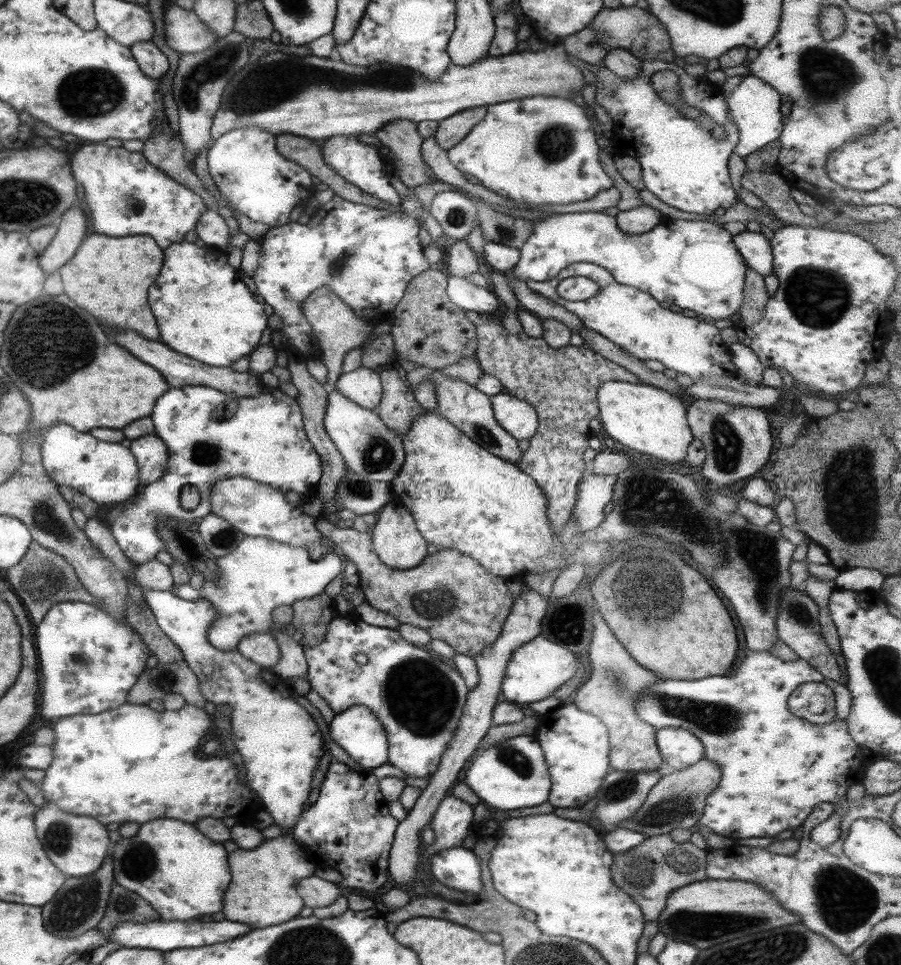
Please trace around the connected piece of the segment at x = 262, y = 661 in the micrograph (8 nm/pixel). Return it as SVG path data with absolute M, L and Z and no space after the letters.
M253 632L243 636L237 643L236 651L253 664L269 669L279 660L279 647L270 633Z

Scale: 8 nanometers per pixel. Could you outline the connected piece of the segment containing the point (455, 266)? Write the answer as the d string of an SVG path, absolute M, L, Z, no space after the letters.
M465 240L451 241L448 253L447 268L444 268L447 275L466 279L469 274L484 270L482 262L476 258L476 254L473 254Z

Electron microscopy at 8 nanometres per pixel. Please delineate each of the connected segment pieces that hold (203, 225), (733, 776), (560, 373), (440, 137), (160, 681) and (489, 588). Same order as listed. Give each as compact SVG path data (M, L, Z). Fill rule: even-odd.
M213 208L206 210L195 223L195 232L209 248L225 250L228 245L228 226L223 217Z
M746 649L745 656L739 666L735 669L735 672L731 676L707 676L697 680L673 680L673 679L655 679L651 685L643 687L639 691L639 695L635 697L635 714L639 720L653 726L655 729L673 727L681 728L696 736L703 745L705 759L717 763L719 771L721 771L721 778L719 778L719 784L715 786L715 790L705 798L705 807L703 809L703 817L699 820L699 825L707 827L709 831L716 835L732 839L747 839L747 838L769 838L775 837L780 832L785 830L796 829L800 827L805 818L812 812L815 806L820 803L829 803L834 806L835 814L844 819L847 812L847 800L845 798L846 790L851 784L862 783L862 778L865 772L866 764L864 764L866 754L849 736L847 730L847 715L849 708L851 707L851 695L846 686L837 681L831 681L824 676L821 676L817 670L811 668L805 660L798 658L793 661L782 661L780 658L771 655L768 651L765 652L753 652L753 650ZM804 682L822 682L830 687L834 694L835 701L835 720L827 722L827 724L811 724L807 720L801 720L801 718L795 718L789 708L787 708L787 697L791 695L791 692Z
M466 311L465 317L475 328L474 359L482 374L496 378L506 393L535 409L537 428L517 466L541 489L547 499L547 519L553 531L561 533L563 525L570 522L571 510L577 500L577 484L585 475L583 451L587 448L587 440L592 437L589 420L597 417L599 412L596 402L598 389L603 382L611 380L629 384L639 384L640 380L586 346L551 348L541 337L530 338L523 332L508 334L500 326L501 312L481 315Z
M483 106L467 108L441 120L433 135L437 146L445 151L453 148L475 124L483 120L486 112L486 107Z
M183 660L157 662L151 668L144 668L135 684L129 688L125 703L147 705L150 700L162 699L167 694L179 694L186 704L195 708L203 708L207 701L199 692L199 680Z
M319 516L315 528L331 540L345 558L355 563L358 587L371 608L389 614L400 624L425 629L431 639L448 644L455 653L475 657L487 649L501 632L504 620L514 604L505 580L489 574L467 554L452 549L438 549L427 555L421 564L409 570L393 570L385 566L373 552L369 532L357 532L349 525L333 525Z

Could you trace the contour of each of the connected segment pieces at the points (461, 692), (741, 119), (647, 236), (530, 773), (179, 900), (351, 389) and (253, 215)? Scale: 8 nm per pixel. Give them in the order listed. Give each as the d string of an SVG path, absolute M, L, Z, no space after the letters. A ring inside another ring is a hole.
M340 615L332 617L327 624L325 624L325 636L323 636L323 640L321 640L319 644L315 644L313 648L307 648L307 646L305 646L305 648L303 648L303 654L307 661L307 672L305 678L307 682L309 682L310 690L313 690L315 694L319 694L319 696L327 702L327 706L334 712L334 714L339 714L339 712L347 710L349 706L359 704L359 706L369 708L371 714L379 720L379 724L381 724L381 728L383 728L383 732L385 732L385 735L387 736L387 764L399 768L399 770L401 770L403 774L406 774L406 776L417 778L423 776L429 777L433 772L435 772L435 770L437 770L439 760L441 760L441 754L443 754L443 750L447 748L447 744L449 744L449 740L451 740L453 730L457 728L457 722L459 722L459 716L461 710L463 710L463 704L465 704L465 696L467 696L468 688L465 686L463 678L461 678L457 671L451 669L450 666L442 662L438 656L432 654L426 647L422 648L409 644L409 642L401 638L397 629L390 630L385 627L372 626L354 616ZM359 652L367 656L367 663L359 665L359 663L355 662L353 656L359 654Z
M743 76L726 103L738 129L738 141L733 147L733 154L743 159L747 154L760 150L767 142L778 139L784 125L781 123L779 102L781 102L779 93L763 80L759 80L759 77Z
M569 212L569 214L557 214L557 216L545 216L543 218L535 219L531 221L533 223L533 232L523 243L521 249L519 249L519 258L517 264L509 272L510 276L519 279L519 281L525 282L525 279L533 280L535 282L543 282L551 280L559 271L567 267L569 264L580 263L580 262L590 262L591 264L600 266L604 268L609 274L617 281L619 284L625 286L635 287L641 292L649 293L649 296L653 297L653 300L658 302L668 302L670 305L675 304L683 310L687 310L689 315L703 314L703 316L709 316L713 320L723 320L723 318L729 318L731 314L739 312L739 306L741 306L741 299L743 299L743 285L744 285L744 274L746 270L746 264L737 248L730 240L730 234L728 231L723 229L722 226L713 224L709 221L700 220L682 220L682 219L670 219L668 217L663 217L663 222L655 225L655 228L640 234L632 235L621 232L616 226L616 220L609 216L599 212Z
M513 736L489 748L481 747L468 759L461 773L463 781L478 797L480 803L497 810L519 810L539 806L547 801L549 774L545 768L543 751L533 736Z
M153 820L141 824L133 838L119 840L115 844L111 856L114 882L145 898L159 914L159 920L191 920L201 914L215 914L221 910L223 892L227 890L227 884L231 880L225 860L227 854L221 848L221 844L213 844L203 834L199 834L191 824L179 820Z
M359 367L352 372L341 373L333 388L345 399L367 410L374 410L381 401L382 387L379 375L371 369Z
M255 126L235 128L217 137L206 156L206 168L224 201L249 220L267 224L269 229L287 224L291 210L304 206L315 192L311 175L277 152L274 137Z

